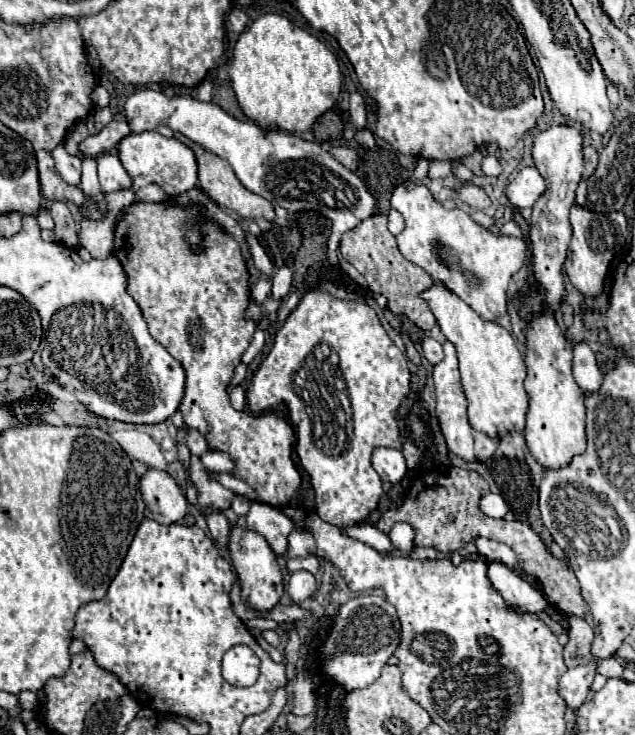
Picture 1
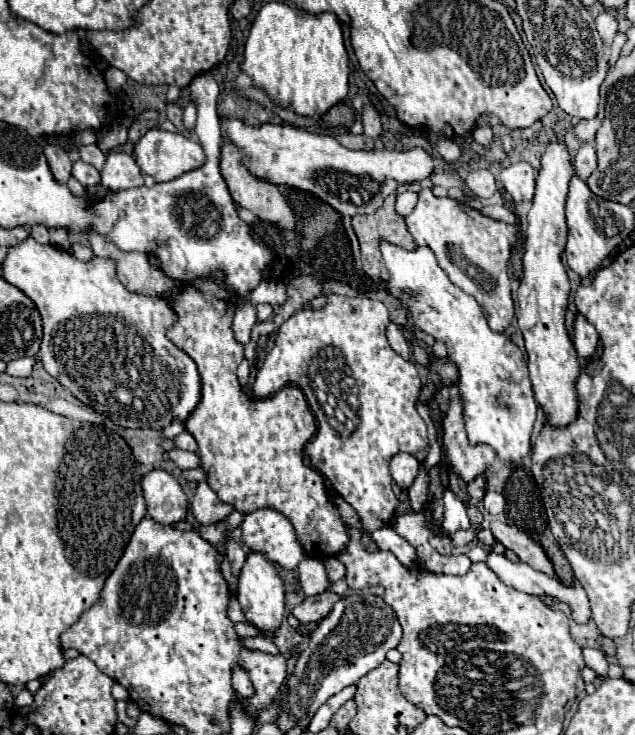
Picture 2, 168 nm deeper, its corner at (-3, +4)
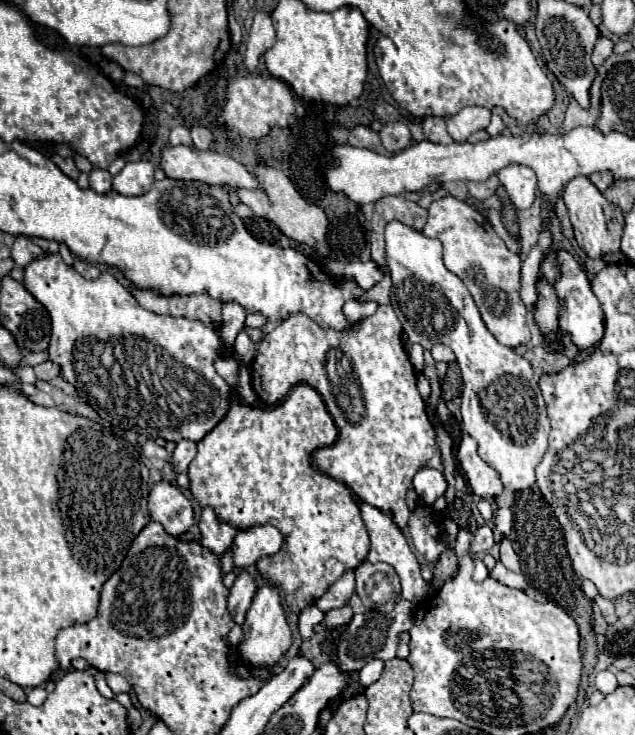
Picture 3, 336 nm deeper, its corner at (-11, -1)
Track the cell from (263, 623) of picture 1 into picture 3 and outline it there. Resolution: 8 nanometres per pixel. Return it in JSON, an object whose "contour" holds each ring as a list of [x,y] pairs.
{"contour":[[[242,572],[234,586],[230,588],[230,596],[228,596],[228,612],[230,616],[234,618],[236,624],[244,624],[244,618],[246,618],[246,612],[250,608],[250,602],[256,594],[256,582],[252,578],[252,574],[248,572]]]}

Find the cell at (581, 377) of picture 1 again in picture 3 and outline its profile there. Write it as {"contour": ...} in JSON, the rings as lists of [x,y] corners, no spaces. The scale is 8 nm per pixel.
{"contour":[[[556,248],[554,254],[556,254],[556,260],[558,260],[558,268],[560,268],[560,276],[554,282],[554,290],[556,290],[558,302],[560,302],[558,328],[560,328],[560,332],[570,334],[572,342],[578,348],[592,348],[604,336],[604,312],[600,308],[600,302],[590,288],[590,280],[586,276],[584,266],[564,248]]]}

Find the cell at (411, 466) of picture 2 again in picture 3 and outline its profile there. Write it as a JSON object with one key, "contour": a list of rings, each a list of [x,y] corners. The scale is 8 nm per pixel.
{"contour":[[[420,468],[420,472],[416,472],[414,476],[414,490],[416,494],[426,502],[426,504],[434,504],[440,496],[444,496],[446,492],[446,478],[440,470],[434,468]]]}

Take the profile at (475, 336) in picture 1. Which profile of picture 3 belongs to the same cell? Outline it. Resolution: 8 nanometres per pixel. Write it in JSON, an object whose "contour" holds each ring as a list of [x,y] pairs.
{"contour":[[[400,220],[386,224],[386,266],[392,278],[392,308],[402,322],[404,332],[410,342],[422,344],[424,350],[430,350],[436,342],[446,344],[454,350],[456,362],[462,370],[464,388],[462,388],[462,430],[478,442],[478,454],[500,474],[504,488],[512,492],[528,490],[534,486],[534,470],[540,464],[548,448],[550,422],[546,416],[544,398],[538,388],[538,380],[532,372],[532,366],[526,358],[518,356],[512,348],[502,346],[480,320],[480,312],[464,286],[464,282],[452,274],[442,262],[442,244],[436,238],[428,238],[422,232],[406,226]]]}

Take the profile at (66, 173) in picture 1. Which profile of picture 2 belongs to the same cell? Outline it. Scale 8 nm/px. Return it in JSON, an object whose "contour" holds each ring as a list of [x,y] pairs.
{"contour":[[[80,159],[74,161],[74,165],[72,165],[72,177],[76,177],[84,187],[100,183],[100,173],[92,165],[88,165],[88,163],[80,161]]]}

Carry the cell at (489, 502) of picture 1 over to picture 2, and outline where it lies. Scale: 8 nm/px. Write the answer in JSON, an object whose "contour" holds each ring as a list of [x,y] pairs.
{"contour":[[[486,491],[486,497],[484,497],[484,509],[490,513],[490,515],[500,515],[504,513],[504,507],[506,507],[506,501],[500,493],[496,491]]]}

